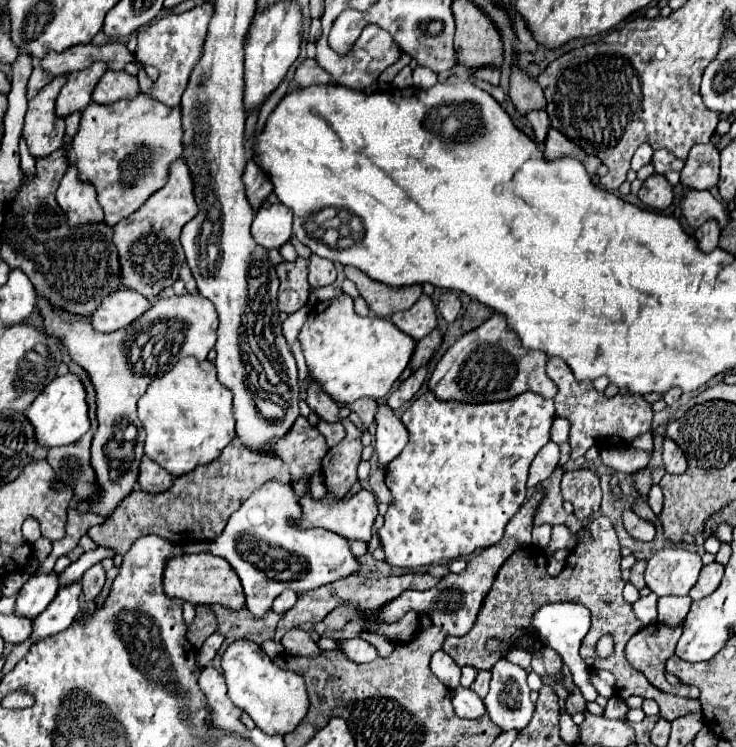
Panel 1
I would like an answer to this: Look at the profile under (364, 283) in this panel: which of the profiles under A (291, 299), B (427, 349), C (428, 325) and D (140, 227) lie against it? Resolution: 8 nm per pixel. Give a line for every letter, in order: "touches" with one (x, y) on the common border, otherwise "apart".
A: apart
B: apart
C: touches (406, 309)
D: apart

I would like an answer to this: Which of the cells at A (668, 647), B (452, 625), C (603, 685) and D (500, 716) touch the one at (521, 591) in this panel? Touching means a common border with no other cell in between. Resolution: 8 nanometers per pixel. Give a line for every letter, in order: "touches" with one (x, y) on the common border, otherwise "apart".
A: touches (642, 672)
B: touches (484, 598)
C: touches (610, 673)
D: touches (495, 663)

